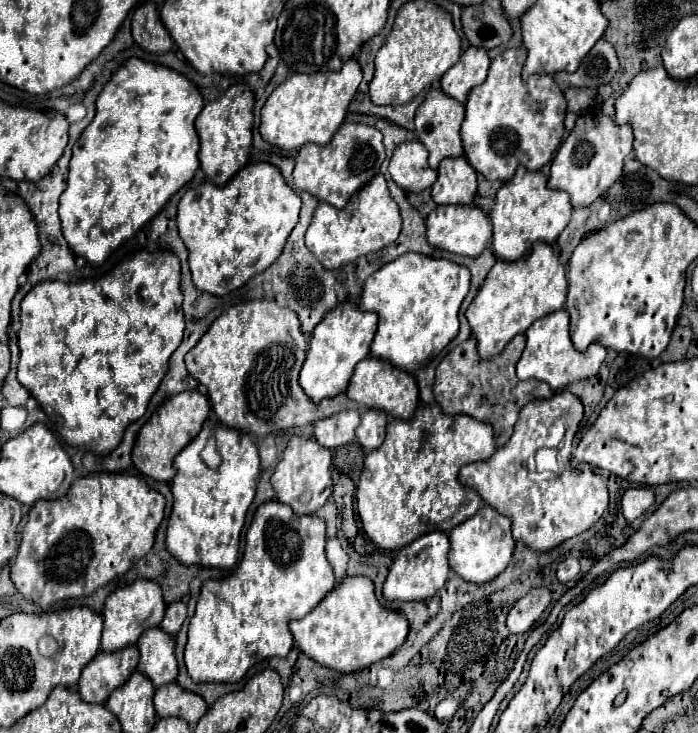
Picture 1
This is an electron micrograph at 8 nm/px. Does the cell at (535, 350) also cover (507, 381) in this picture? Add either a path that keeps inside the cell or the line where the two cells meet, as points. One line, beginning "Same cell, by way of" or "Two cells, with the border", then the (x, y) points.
Two cells, with the border (525, 334), (526, 346), (520, 360), (517, 362), (517, 376), (521, 380), (538, 380), (547, 383), (551, 390), (554, 391)

